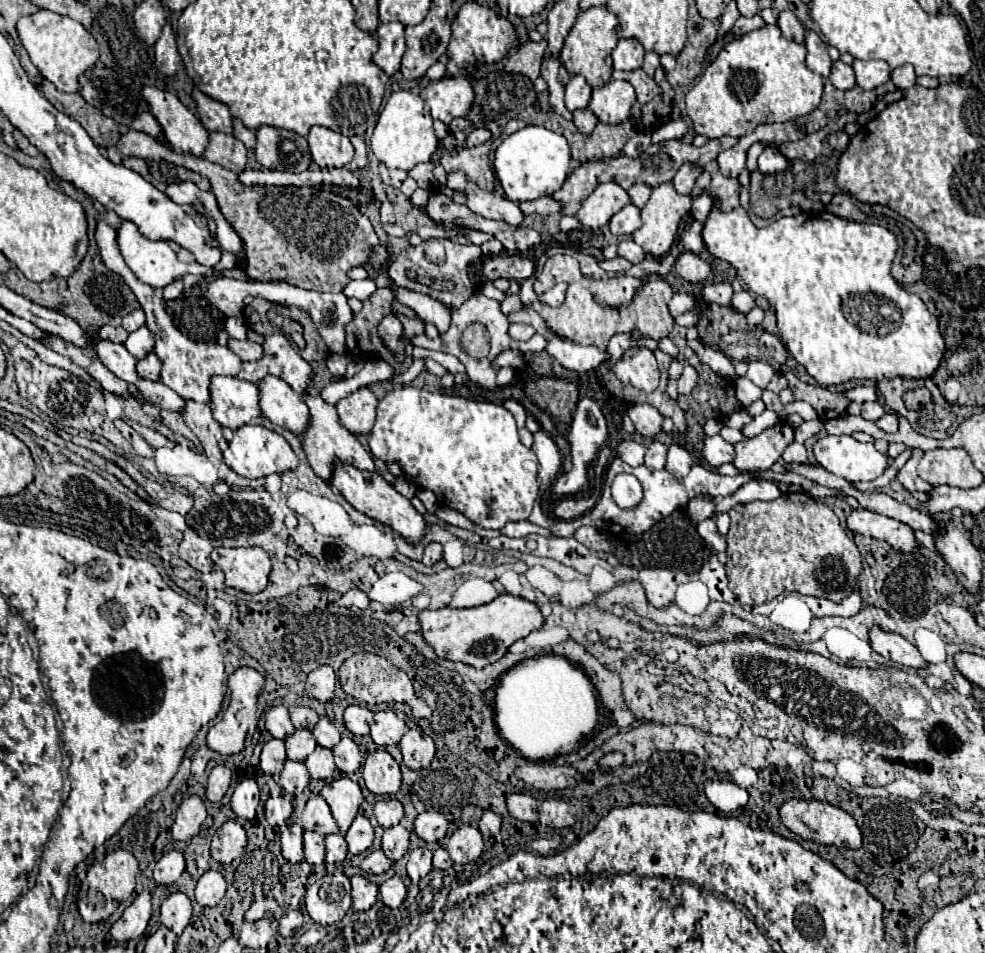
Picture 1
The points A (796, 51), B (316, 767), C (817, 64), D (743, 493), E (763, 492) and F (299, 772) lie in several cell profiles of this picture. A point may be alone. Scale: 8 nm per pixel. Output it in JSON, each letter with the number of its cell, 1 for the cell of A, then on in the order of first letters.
{"A":1,"B":2,"C":3,"D":4,"E":4,"F":5}

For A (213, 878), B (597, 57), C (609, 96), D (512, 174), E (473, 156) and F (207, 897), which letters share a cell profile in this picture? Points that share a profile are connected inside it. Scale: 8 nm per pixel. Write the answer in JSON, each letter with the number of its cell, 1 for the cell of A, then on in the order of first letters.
{"A":1,"B":2,"C":3,"D":4,"E":5,"F":1}

